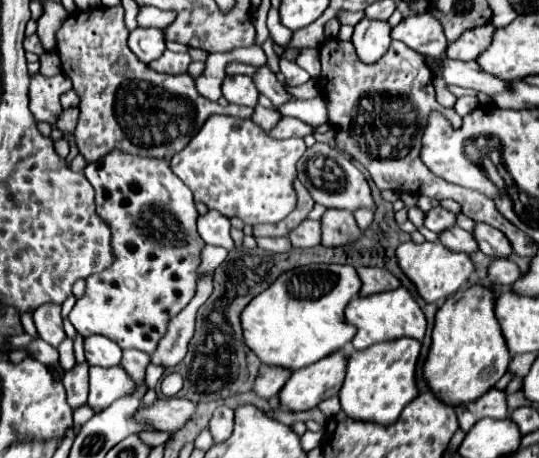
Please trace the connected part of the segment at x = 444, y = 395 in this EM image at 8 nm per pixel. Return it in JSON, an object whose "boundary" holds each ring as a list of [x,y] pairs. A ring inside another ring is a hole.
{"boundary":[[[465,285],[445,299],[435,315],[433,343],[425,361],[425,379],[441,401],[449,405],[469,403],[485,395],[505,375],[511,355],[493,313],[495,293],[485,285]]]}

